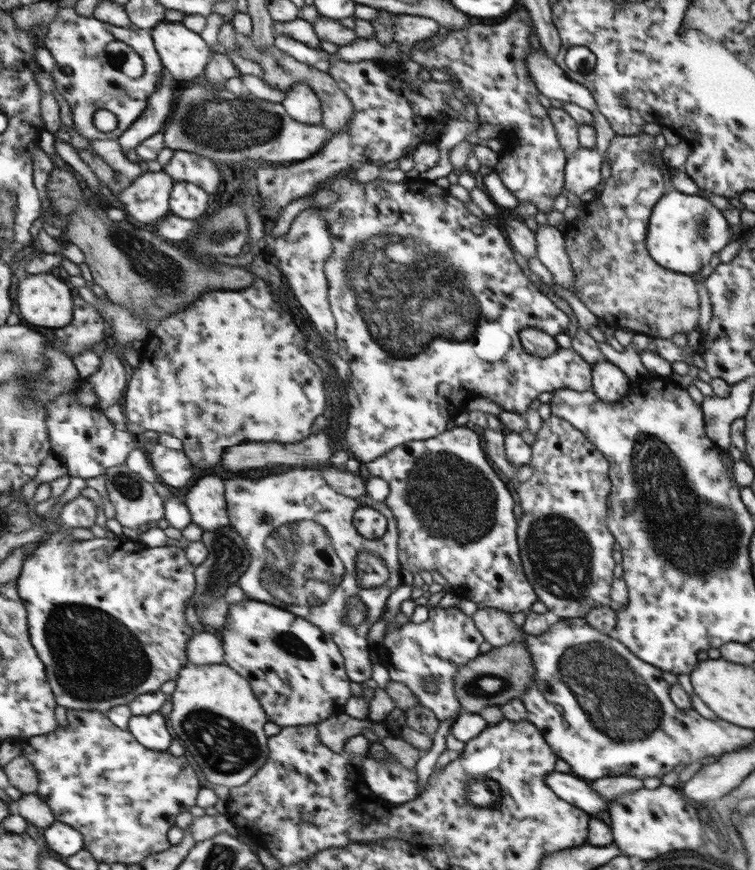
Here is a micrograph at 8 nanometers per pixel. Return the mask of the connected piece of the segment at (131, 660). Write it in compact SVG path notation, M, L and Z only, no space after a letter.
M65 527L53 538L46 540L31 554L26 561L23 573L19 579L19 589L22 598L29 609L30 636L32 644L38 652L38 656L45 660L48 666L48 676L52 682L54 692L57 693L57 701L66 709L102 711L103 713L113 708L129 705L142 694L158 692L164 688L166 682L177 681L181 672L188 665L190 639L196 635L188 620L188 606L194 593L197 591L197 565L189 559L189 552L184 547L161 546L152 548L134 544L125 536L110 539L95 538L86 541L78 541L72 537L70 528Z

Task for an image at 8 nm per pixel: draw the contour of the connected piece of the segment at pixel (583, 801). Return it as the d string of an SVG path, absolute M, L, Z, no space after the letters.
M551 772L548 776L548 785L559 797L562 797L562 800L569 801L576 808L580 808L592 816L598 812L604 812L614 800L614 798L602 800L603 796L596 794L589 781L581 779L571 772Z

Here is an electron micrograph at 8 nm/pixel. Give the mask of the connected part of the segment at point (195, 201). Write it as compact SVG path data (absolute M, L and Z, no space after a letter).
M177 182L171 196L173 214L182 218L197 220L210 208L210 193L201 185L191 182Z

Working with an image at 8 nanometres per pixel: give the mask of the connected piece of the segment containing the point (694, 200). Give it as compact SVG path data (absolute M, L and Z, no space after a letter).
M668 190L653 208L652 222L647 235L647 248L653 259L664 268L686 275L694 275L710 258L728 244L728 223L723 212L712 206L702 193L687 195Z

